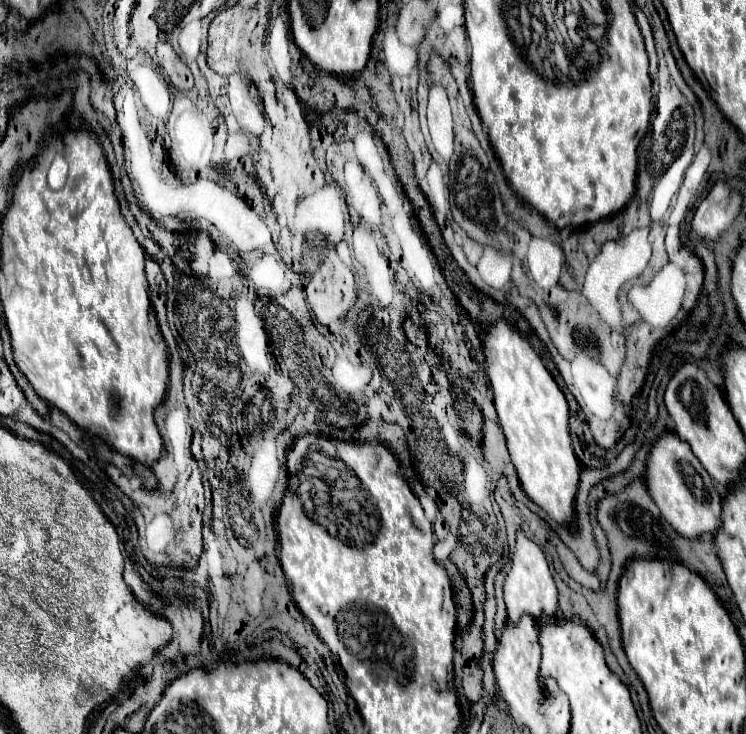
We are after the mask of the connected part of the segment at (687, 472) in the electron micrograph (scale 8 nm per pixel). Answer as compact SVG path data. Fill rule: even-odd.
M665 432L651 446L645 462L645 486L661 516L685 538L715 534L721 526L721 496L715 480L691 452L691 446L677 434Z

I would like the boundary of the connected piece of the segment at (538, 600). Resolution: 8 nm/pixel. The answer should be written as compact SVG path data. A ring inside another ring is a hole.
M521 530L517 532L517 538L515 538L513 566L503 582L503 598L507 604L509 622L517 622L517 618L523 614L531 614L535 620L557 614L557 606L559 606L557 604L557 588L551 578L547 558L545 558L543 550L535 542L531 542Z

